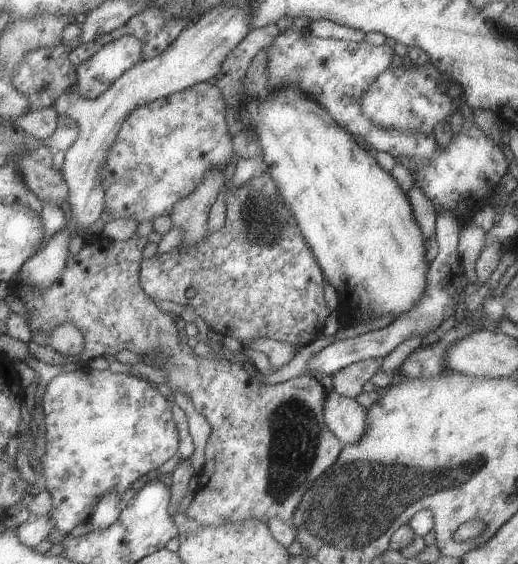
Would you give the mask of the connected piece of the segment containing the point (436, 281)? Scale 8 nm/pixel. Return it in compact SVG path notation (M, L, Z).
M437 209L435 233L438 240L438 255L429 263L429 272L427 273L427 286L424 295L414 304L412 309L403 313L386 327L363 333L355 338L333 342L322 351L312 356L307 365L305 373L320 379L322 376L332 377L339 369L347 365L365 360L368 358L383 359L389 353L392 353L400 343L408 341L418 335L425 337L431 331L436 330L440 324L449 316L454 315L454 273L460 263L458 244L460 239L461 227L457 222L455 213L452 210Z

